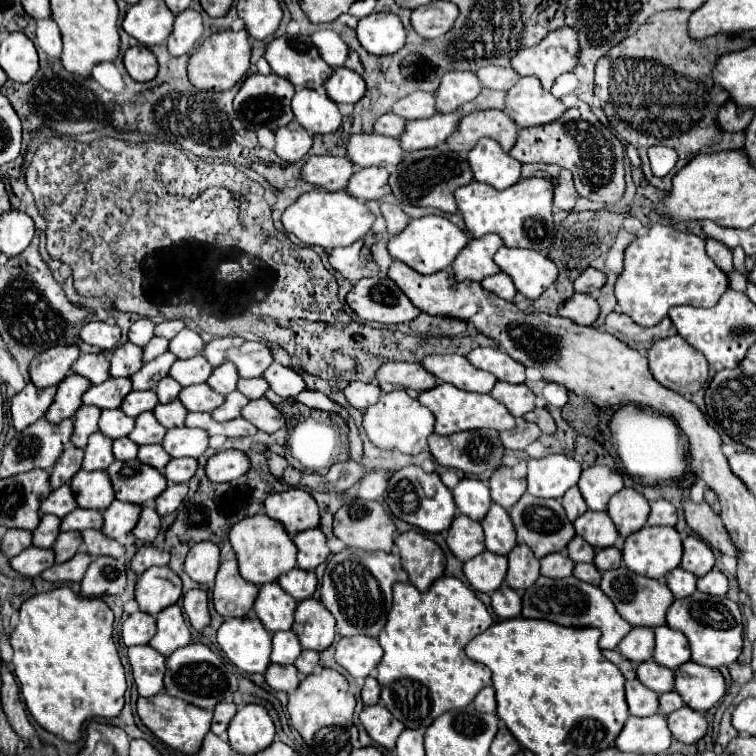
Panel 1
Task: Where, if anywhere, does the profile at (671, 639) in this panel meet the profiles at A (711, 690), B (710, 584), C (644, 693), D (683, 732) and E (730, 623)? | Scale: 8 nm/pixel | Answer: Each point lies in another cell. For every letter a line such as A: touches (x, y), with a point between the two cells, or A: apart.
A: touches (681, 664)
B: apart
C: apart
D: apart
E: touches (683, 635)

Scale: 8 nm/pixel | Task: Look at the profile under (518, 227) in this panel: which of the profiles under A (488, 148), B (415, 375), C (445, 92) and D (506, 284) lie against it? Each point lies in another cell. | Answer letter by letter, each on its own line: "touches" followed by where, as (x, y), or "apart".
A: touches (495, 187)
B: apart
C: apart
D: apart

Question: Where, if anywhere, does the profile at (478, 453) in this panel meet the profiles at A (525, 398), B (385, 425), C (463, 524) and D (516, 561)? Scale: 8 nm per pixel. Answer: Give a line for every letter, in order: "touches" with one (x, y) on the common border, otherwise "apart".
A: apart
B: touches (427, 438)
C: apart
D: apart

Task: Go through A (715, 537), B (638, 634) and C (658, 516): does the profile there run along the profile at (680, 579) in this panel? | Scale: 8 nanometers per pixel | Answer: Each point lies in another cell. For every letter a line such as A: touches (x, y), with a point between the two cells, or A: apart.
A: apart
B: apart
C: apart

